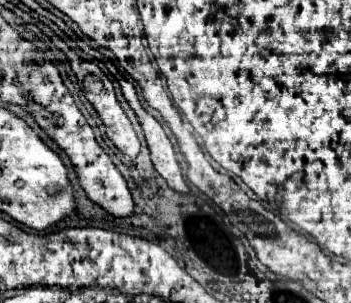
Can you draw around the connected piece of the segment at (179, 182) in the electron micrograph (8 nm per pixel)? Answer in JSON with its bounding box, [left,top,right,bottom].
[117,74,189,194]

